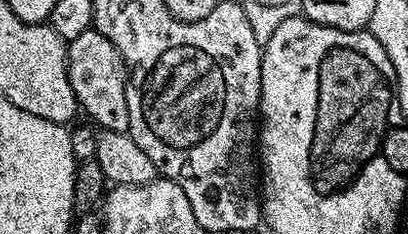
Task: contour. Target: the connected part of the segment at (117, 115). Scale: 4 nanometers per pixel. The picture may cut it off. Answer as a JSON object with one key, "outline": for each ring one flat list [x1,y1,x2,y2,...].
{"outline":[[95,27,82,31,78,39,67,42,68,46,68,78,70,87,76,96,76,104,81,110,88,112,87,120,95,123,101,130,110,132,127,133,128,124,130,123,130,107,126,107,126,79,128,72,124,66,122,55,106,35,102,35]]}

